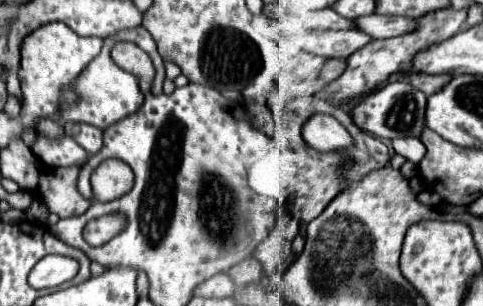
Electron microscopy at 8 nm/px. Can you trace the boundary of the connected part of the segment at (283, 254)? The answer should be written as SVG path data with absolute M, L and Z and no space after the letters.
M281 211L273 233L255 249L255 257L263 263L267 275L273 271L285 271L291 265L295 259L291 255L291 241L297 231L299 223L287 211Z

